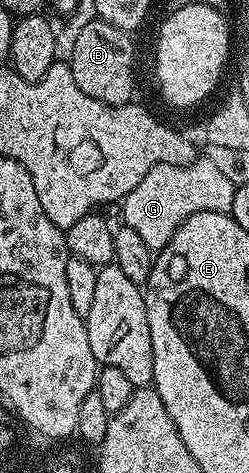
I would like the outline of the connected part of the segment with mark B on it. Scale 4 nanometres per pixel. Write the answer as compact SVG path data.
M97 17L91 20L79 29L70 47L68 62L72 77L76 77L76 85L80 85L88 97L96 97L96 101L104 101L113 107L123 107L135 98L134 43L130 40L133 38L116 29L116 25L108 25L108 21Z

